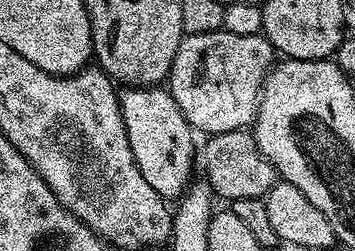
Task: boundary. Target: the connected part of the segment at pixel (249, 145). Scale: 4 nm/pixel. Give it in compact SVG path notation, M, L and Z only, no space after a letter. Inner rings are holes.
M249 128L223 133L211 133L205 138L206 146L200 149L200 165L206 168L204 180L210 184L215 198L229 203L236 199L265 198L266 192L278 180L278 173L268 163L268 159L260 151L253 132Z

